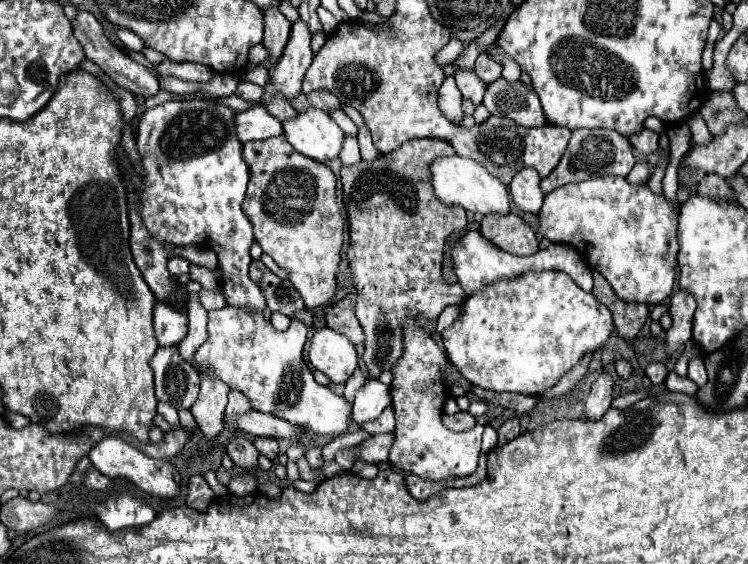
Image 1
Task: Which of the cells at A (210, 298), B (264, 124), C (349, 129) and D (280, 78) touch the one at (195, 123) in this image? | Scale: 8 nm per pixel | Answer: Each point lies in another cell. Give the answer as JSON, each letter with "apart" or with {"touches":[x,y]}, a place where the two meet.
{"A":{"touches":[223,294]},"B":{"touches":[235,131]},"C":"apart","D":"apart"}

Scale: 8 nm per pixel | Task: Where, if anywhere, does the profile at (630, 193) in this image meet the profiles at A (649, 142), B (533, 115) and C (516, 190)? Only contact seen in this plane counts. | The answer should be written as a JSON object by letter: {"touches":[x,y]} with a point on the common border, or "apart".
{"A":"apart","B":"apart","C":{"touches":[541,206]}}

